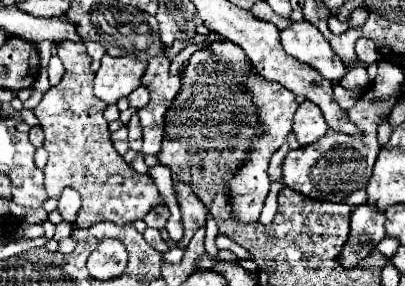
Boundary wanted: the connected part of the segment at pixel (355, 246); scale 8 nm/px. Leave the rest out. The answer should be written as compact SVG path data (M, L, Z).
M362 204L354 208L350 236L340 250L340 264L346 270L356 266L368 254L372 254L378 242L386 236L384 222L386 222L386 214L372 210L370 204Z

